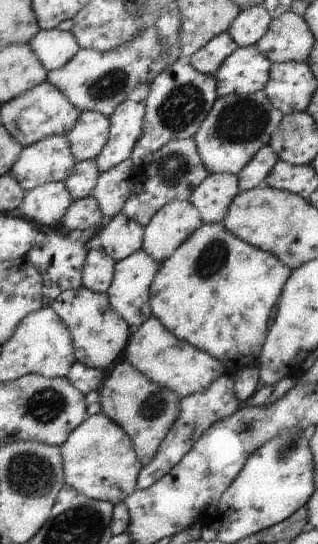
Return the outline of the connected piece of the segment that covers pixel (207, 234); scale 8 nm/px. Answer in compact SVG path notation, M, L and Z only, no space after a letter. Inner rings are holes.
M202 224L185 239L172 257L160 263L149 289L151 312L178 339L191 343L223 363L229 372L258 359L291 267L229 232L220 224Z

